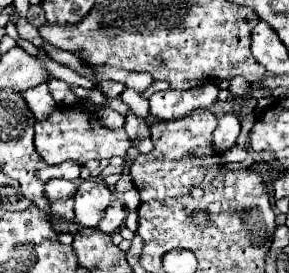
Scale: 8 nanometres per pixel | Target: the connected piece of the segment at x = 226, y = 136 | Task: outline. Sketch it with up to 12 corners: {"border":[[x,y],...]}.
{"border":[[227,112],[213,132],[213,146],[229,150],[239,136],[239,116]]}

